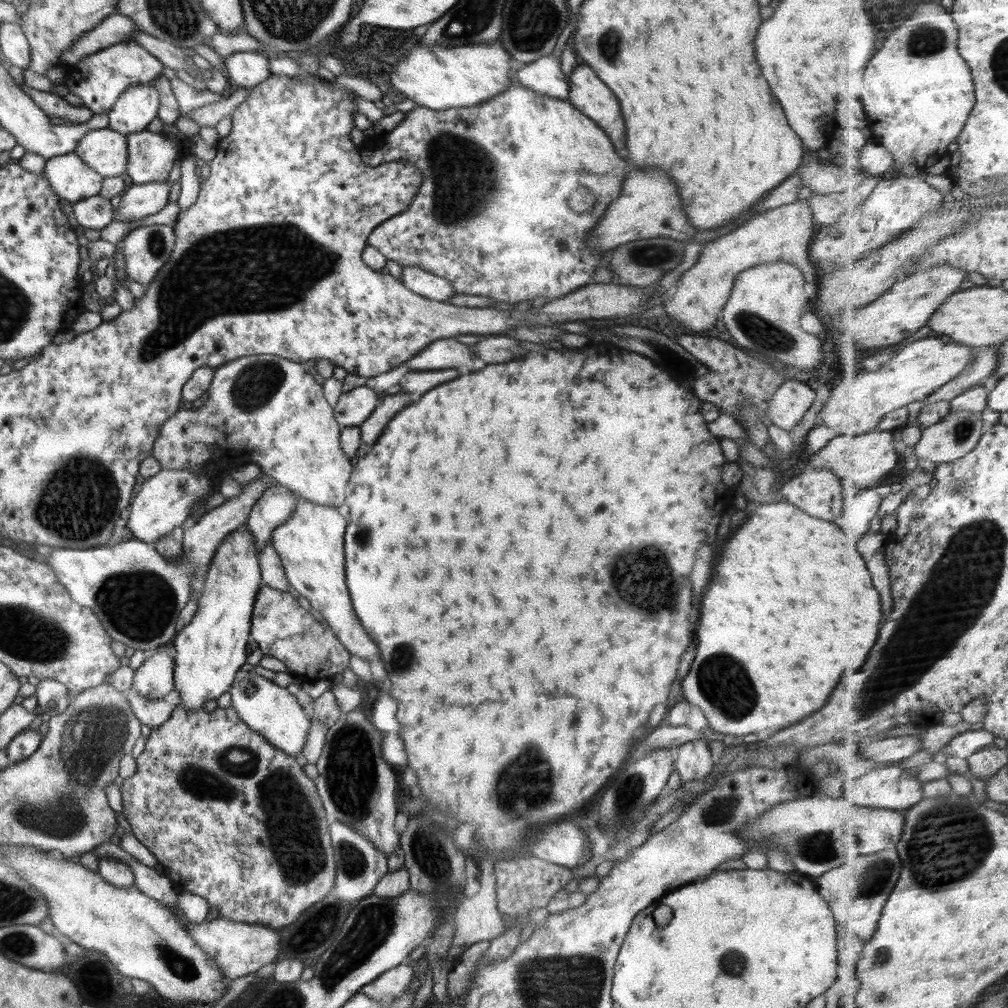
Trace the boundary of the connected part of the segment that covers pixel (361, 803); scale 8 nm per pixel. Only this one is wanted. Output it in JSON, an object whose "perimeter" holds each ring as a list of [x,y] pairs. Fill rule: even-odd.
{"perimeter":[[[361,706],[351,710],[348,714],[342,714],[326,733],[322,754],[316,761],[319,774],[314,782],[318,796],[326,808],[325,812],[332,814],[337,821],[350,825],[350,828],[356,832],[362,833],[362,836],[370,840],[388,858],[400,846],[401,834],[394,827],[394,818],[399,812],[396,806],[396,792],[400,789],[398,782],[402,780],[398,778],[398,770],[383,760],[381,741],[380,732],[368,721]]]}

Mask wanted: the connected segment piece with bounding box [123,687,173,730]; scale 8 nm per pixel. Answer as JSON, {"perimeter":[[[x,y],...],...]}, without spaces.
{"perimeter":[[[134,688],[125,691],[123,696],[127,698],[134,716],[142,726],[148,726],[151,730],[160,727],[170,719],[173,708],[164,699],[149,699],[134,692]]]}

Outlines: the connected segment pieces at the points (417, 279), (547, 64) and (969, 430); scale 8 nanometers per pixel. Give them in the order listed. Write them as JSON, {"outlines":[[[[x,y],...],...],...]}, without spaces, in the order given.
{"outlines":[[[[403,267],[400,281],[412,292],[430,300],[447,302],[450,297],[456,296],[449,280],[426,272],[422,267]]],[[[552,53],[522,64],[522,68],[516,70],[516,80],[538,94],[562,100],[569,98],[569,82],[565,79],[560,61]]],[[[953,410],[942,422],[926,427],[922,440],[914,447],[915,454],[921,460],[931,460],[936,464],[957,462],[968,456],[981,442],[985,435],[983,413],[970,410]]]]}

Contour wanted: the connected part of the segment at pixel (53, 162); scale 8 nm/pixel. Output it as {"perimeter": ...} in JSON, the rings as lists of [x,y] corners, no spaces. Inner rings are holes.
{"perimeter":[[[69,152],[62,156],[53,156],[45,160],[43,174],[48,178],[52,191],[54,191],[60,199],[66,200],[70,204],[74,204],[90,196],[98,195],[102,189],[102,181],[104,181],[104,177],[92,170],[92,168],[81,158],[78,158],[78,155],[74,152]]]}

